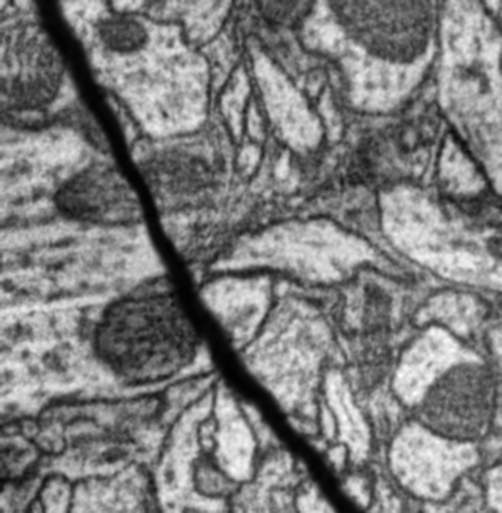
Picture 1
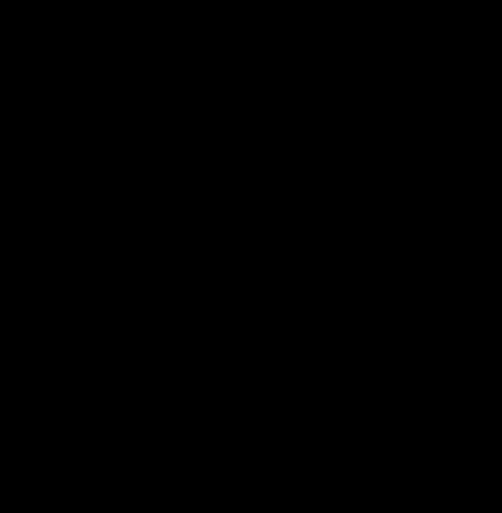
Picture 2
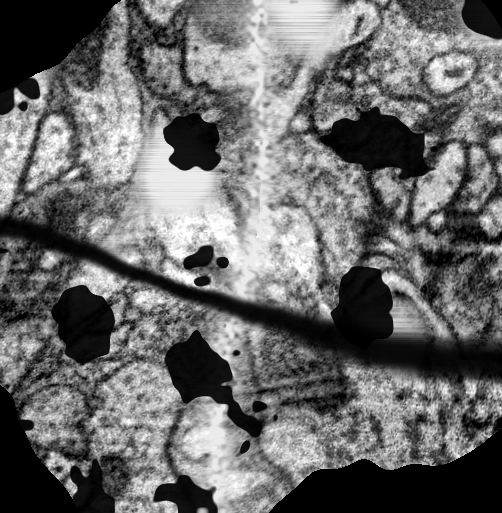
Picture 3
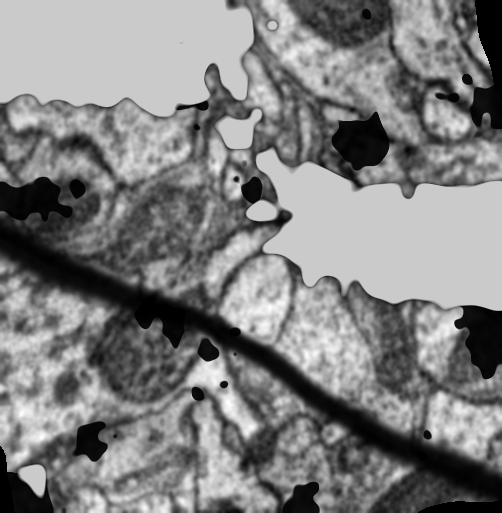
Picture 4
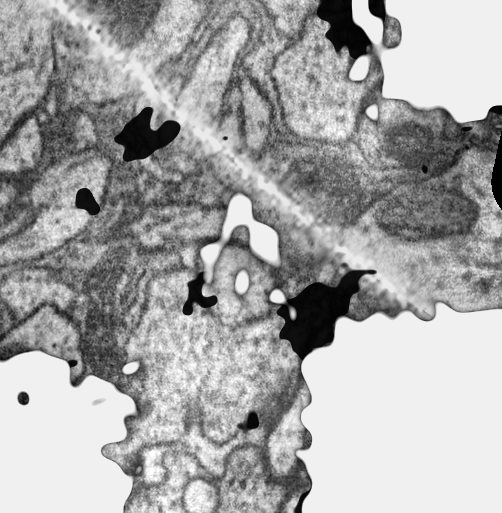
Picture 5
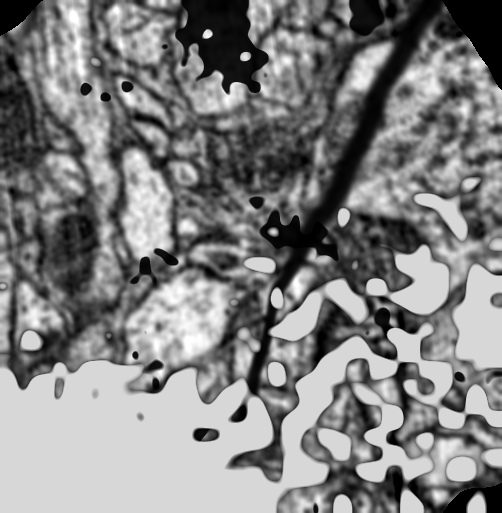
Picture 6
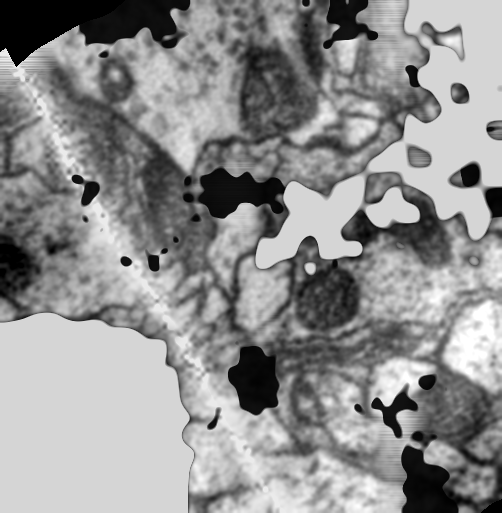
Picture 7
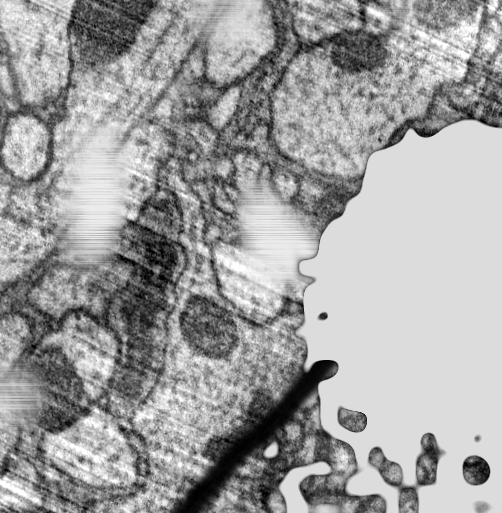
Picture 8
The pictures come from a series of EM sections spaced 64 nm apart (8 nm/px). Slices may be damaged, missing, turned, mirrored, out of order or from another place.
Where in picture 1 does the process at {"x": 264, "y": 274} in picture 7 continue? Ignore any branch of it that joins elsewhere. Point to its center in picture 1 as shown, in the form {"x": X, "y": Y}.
{"x": 225, "y": 313}

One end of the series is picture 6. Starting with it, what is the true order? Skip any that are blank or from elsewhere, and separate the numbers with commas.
6, 3, 1, 5, 4, 8, 7

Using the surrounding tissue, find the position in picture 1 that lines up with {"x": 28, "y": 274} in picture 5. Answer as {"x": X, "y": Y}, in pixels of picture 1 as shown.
{"x": 448, "y": 289}

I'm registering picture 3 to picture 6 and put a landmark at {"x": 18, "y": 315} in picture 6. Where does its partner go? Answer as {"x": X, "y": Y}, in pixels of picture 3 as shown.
{"x": 37, "y": 149}

